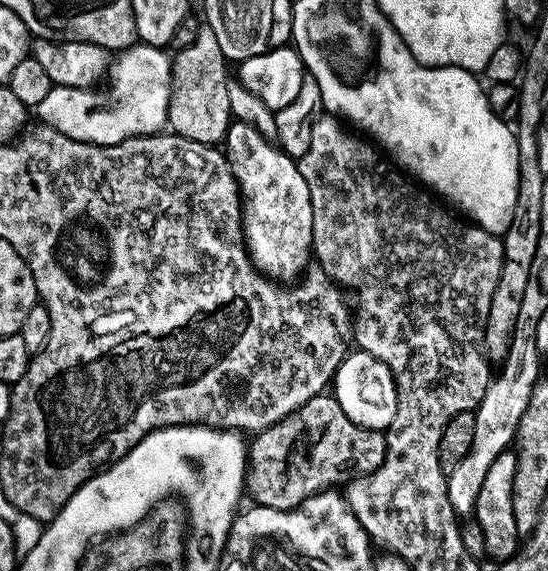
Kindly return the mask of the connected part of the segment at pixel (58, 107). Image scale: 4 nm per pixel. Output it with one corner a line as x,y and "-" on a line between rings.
136,42
118,52
109,67
111,96
98,95
98,90
86,87
57,87
52,85
45,101
37,108
42,124
57,129
73,141
96,143
102,147
117,145
139,135
157,135
167,127
171,100
170,54
162,47
150,47

